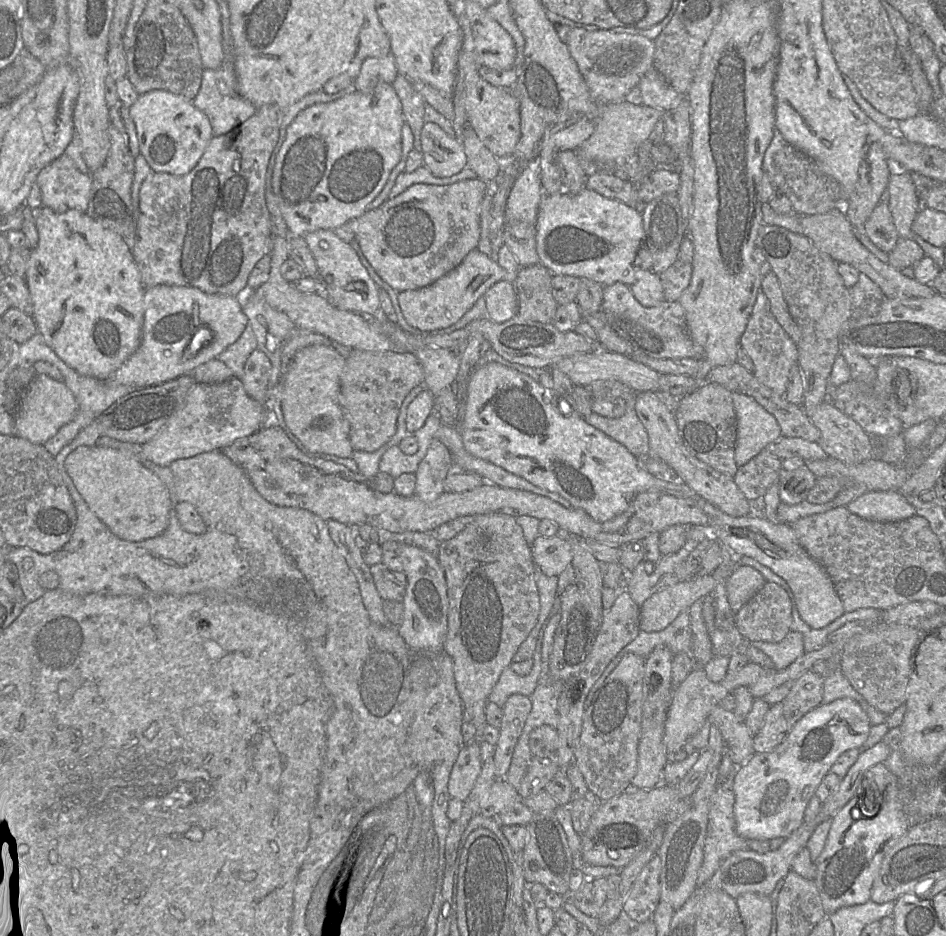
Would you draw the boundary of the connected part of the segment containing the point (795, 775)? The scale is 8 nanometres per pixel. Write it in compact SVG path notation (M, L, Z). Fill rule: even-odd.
M841 698L807 713L774 750L755 753L734 772L736 831L742 838L787 838L804 821L806 807L824 776L847 750L862 749L871 729L869 717L854 699Z

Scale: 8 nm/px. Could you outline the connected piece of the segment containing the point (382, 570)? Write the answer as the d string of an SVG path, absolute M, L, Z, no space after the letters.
M380 562L370 566L375 586L383 600L403 602L407 579L403 571L396 571Z

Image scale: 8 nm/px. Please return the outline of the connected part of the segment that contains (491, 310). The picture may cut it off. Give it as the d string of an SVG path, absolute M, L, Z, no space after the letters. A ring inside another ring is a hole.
M501 280L492 285L484 294L486 316L491 321L503 323L517 314L517 294L514 283Z

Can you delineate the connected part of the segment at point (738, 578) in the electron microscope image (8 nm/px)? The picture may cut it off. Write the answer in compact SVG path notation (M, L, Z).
M736 566L726 583L731 609L737 614L766 583L764 576L751 566Z

